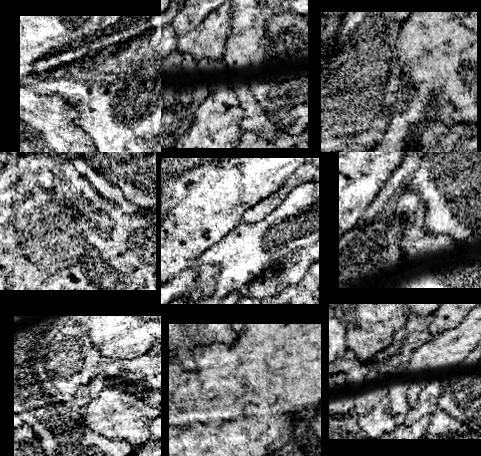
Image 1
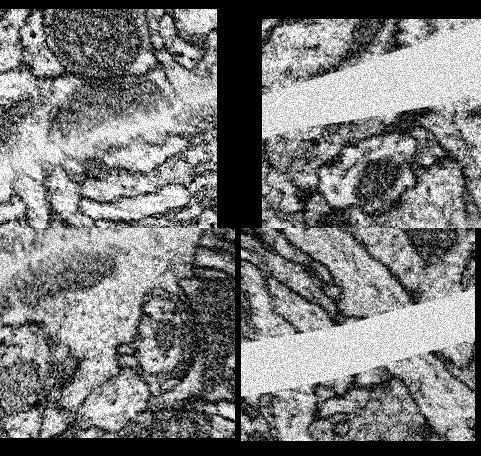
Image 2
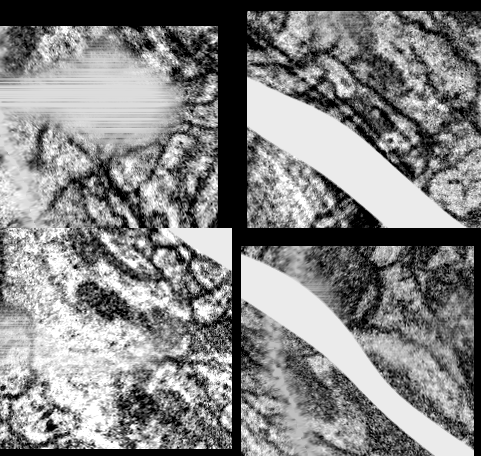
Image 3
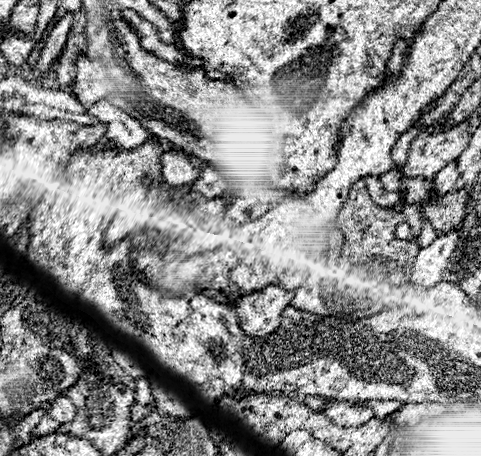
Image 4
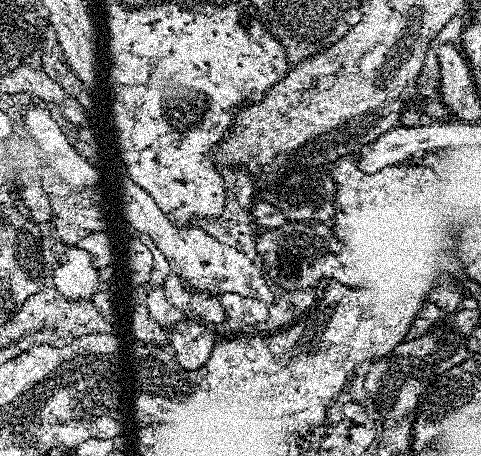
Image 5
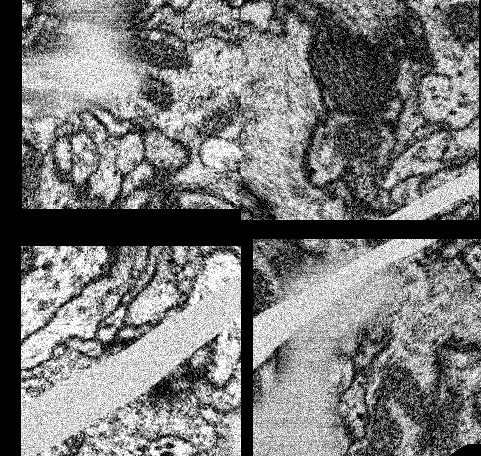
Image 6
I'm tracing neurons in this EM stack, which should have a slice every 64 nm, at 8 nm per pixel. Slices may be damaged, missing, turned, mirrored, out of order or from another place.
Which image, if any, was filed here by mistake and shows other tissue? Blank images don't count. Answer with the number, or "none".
none

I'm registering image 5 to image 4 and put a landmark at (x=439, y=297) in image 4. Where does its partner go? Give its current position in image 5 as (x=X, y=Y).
(x=55, y=299)

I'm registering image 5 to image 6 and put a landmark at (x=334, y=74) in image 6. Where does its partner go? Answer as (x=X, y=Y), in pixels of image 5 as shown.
(x=316, y=194)

